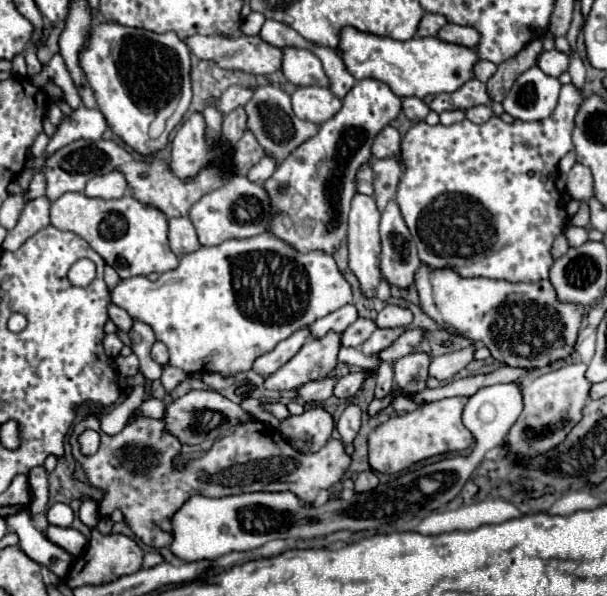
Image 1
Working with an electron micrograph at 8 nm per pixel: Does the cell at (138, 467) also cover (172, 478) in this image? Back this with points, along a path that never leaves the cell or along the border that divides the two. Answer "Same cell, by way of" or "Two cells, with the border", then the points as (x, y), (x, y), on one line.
Same cell, by way of (167, 473)

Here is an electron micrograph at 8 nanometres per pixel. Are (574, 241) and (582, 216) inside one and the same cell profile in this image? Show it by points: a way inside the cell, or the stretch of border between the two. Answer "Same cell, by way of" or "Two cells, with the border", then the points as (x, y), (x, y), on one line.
Two cells, with the border (567, 225), (588, 229)

